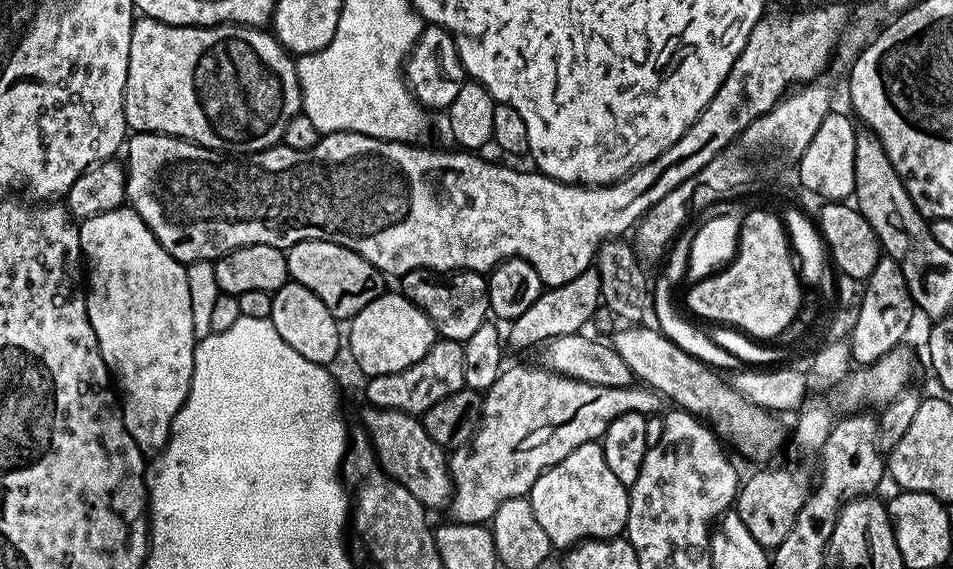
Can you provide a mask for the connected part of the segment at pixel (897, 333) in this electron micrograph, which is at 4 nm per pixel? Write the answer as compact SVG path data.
M881 255L864 285L862 310L850 337L853 361L860 366L872 364L890 350L901 347L905 343L904 335L912 324L912 312L914 313L912 295L906 286L906 278L902 278L898 262Z

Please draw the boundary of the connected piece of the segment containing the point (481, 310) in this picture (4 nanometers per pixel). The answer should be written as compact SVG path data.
M429 268L410 270L404 276L399 277L398 290L436 328L437 337L446 340L463 341L470 338L489 319L490 309L488 307L488 277L482 272L432 272Z

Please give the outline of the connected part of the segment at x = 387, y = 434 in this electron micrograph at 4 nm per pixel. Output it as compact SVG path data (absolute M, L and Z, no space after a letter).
M365 407L365 412L361 414L360 420L363 431L367 432L372 449L376 452L376 460L380 464L380 469L392 480L397 480L402 486L406 486L406 490L410 490L410 494L414 494L414 498L418 498L418 502L422 502L425 509L440 508L449 503L452 498L452 475L448 473L448 456L445 449L438 446L438 442L434 442L434 438L430 438L430 434L426 434L423 423L415 416L409 416L407 412L399 412L398 410L386 410L385 408Z

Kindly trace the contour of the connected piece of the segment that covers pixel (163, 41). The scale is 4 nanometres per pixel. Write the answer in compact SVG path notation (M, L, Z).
M141 15L133 23L130 34L130 66L126 70L126 90L124 91L124 113L132 132L157 132L167 136L177 136L183 140L193 140L203 148L214 148L225 154L251 154L267 148L277 147L283 141L290 118L301 115L300 83L296 73L296 60L276 41L275 35L263 27L250 28L247 24L215 24L209 28L195 28L181 24L167 24L161 20L151 20Z

